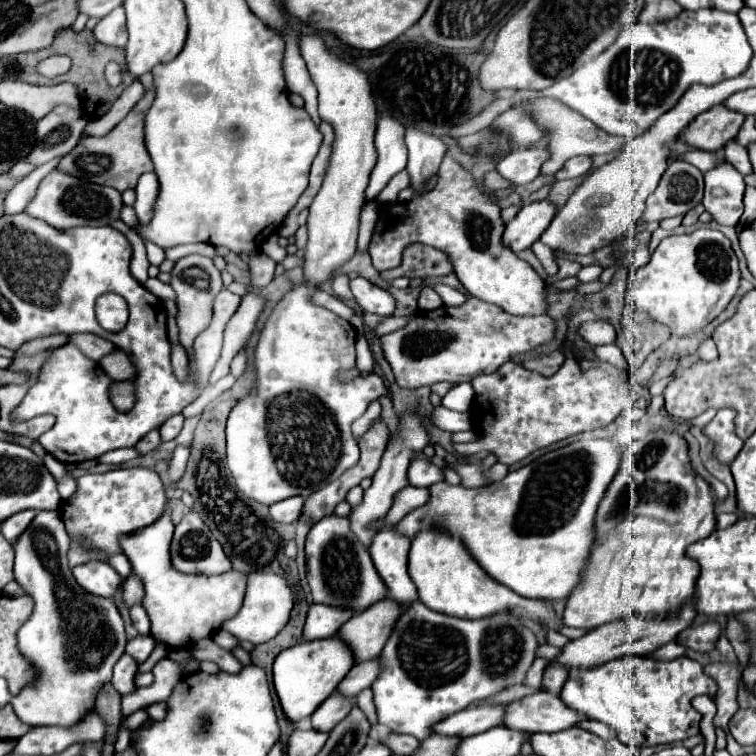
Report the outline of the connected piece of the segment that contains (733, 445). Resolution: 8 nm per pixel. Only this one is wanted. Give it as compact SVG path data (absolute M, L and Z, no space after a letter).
M719 409L713 421L703 427L703 435L715 443L715 459L721 463L731 463L743 447L733 431L733 411L729 409Z

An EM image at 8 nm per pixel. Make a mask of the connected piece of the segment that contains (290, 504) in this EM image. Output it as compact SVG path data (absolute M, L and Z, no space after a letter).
M291 497L291 499L283 499L283 501L273 503L269 507L269 513L279 523L295 523L301 515L301 507L303 507L303 499L301 497Z

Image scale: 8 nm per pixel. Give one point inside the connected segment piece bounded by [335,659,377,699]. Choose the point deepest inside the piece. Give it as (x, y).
(355, 681)

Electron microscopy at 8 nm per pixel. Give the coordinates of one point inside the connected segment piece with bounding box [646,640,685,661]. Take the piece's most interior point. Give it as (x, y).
(672, 650)

